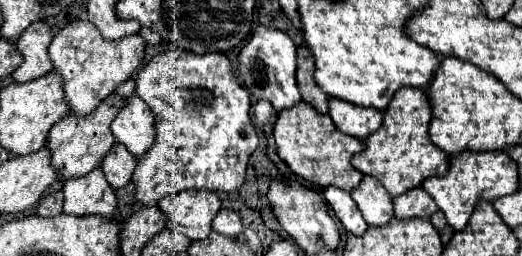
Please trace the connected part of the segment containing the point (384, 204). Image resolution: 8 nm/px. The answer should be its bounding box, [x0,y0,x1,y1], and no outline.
[351,175,393,227]

